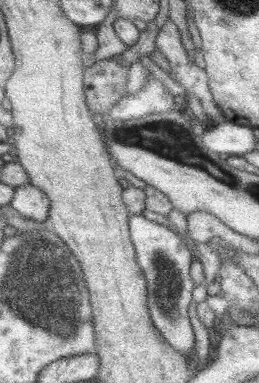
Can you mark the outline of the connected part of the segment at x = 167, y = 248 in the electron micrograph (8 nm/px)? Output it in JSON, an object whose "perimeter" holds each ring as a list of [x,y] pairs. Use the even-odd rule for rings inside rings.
{"perimeter":[[[141,214],[129,218],[129,232],[135,246],[137,262],[147,279],[147,307],[154,326],[162,333],[174,350],[183,355],[194,347],[194,330],[188,318],[195,282],[191,278],[193,255],[182,236],[170,228],[151,222]]]}

